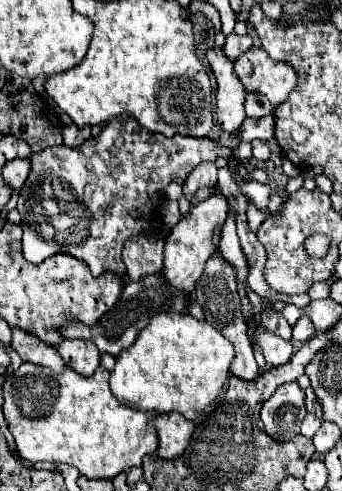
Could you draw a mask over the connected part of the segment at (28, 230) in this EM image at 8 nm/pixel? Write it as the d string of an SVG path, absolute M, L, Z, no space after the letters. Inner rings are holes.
M117 117L109 119L99 133L99 137L85 141L81 147L49 147L39 153L31 155L33 169L21 187L21 195L17 201L17 211L21 213L21 227L23 227L23 257L29 263L41 263L43 259L55 255L55 253L67 253L83 261L95 277L103 275L105 271L111 271L119 277L127 275L127 267L123 263L123 243L141 235L141 233L153 233L161 227L161 215L159 207L165 199L165 187L169 183L183 183L187 175L201 163L201 161L215 161L217 157L227 157L231 149L217 147L215 141L203 137L183 137L173 135L165 137L161 133L147 131L141 127L133 117L129 117L125 123L119 123ZM55 177L61 181L61 191L65 191L65 201L57 199L53 193L53 181ZM149 207L153 209L153 217L145 217Z

